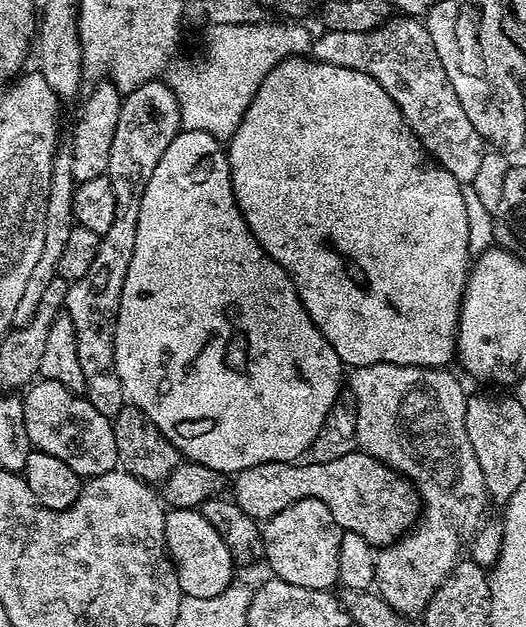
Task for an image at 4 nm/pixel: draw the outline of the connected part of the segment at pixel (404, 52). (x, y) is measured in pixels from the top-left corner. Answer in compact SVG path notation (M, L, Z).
M400 16L397 22L385 21L370 31L342 32L325 30L313 41L310 54L317 62L338 64L358 74L368 74L396 101L396 109L420 137L420 144L436 159L436 163L454 180L472 184L482 167L486 151L484 137L470 124L470 116L462 112L458 92L438 60L438 48L430 40L430 32L423 21Z

